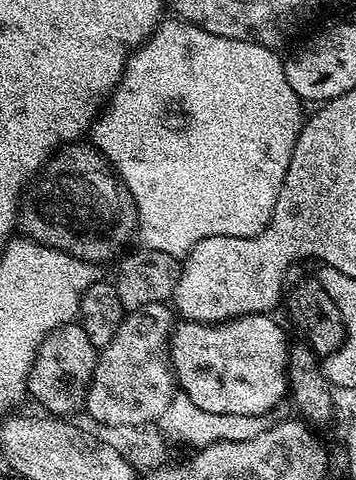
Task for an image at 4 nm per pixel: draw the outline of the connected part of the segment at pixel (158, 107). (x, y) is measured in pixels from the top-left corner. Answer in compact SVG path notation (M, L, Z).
M162 20L157 28L130 52L116 89L91 126L91 141L108 157L109 164L113 166L117 176L125 182L129 194L133 196L133 203L137 207L138 224L135 233L138 238L141 236L140 244L146 249L184 255L191 247L195 247L195 243L215 235L253 237L256 233L265 232L275 211L275 199L279 199L279 191L287 175L293 148L301 133L303 102L295 95L295 91L291 91L291 83L287 83L284 60L274 50L246 41L223 39L223 35L211 35L187 21L172 20Z

